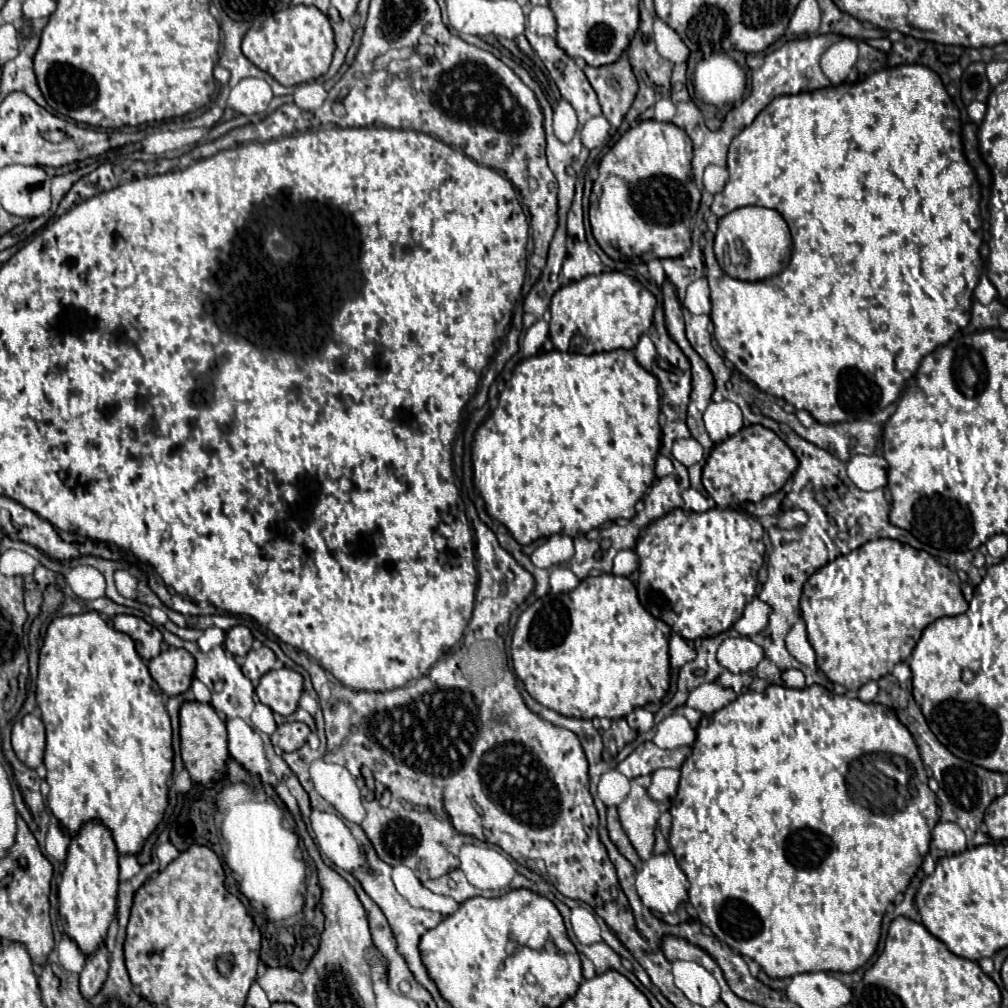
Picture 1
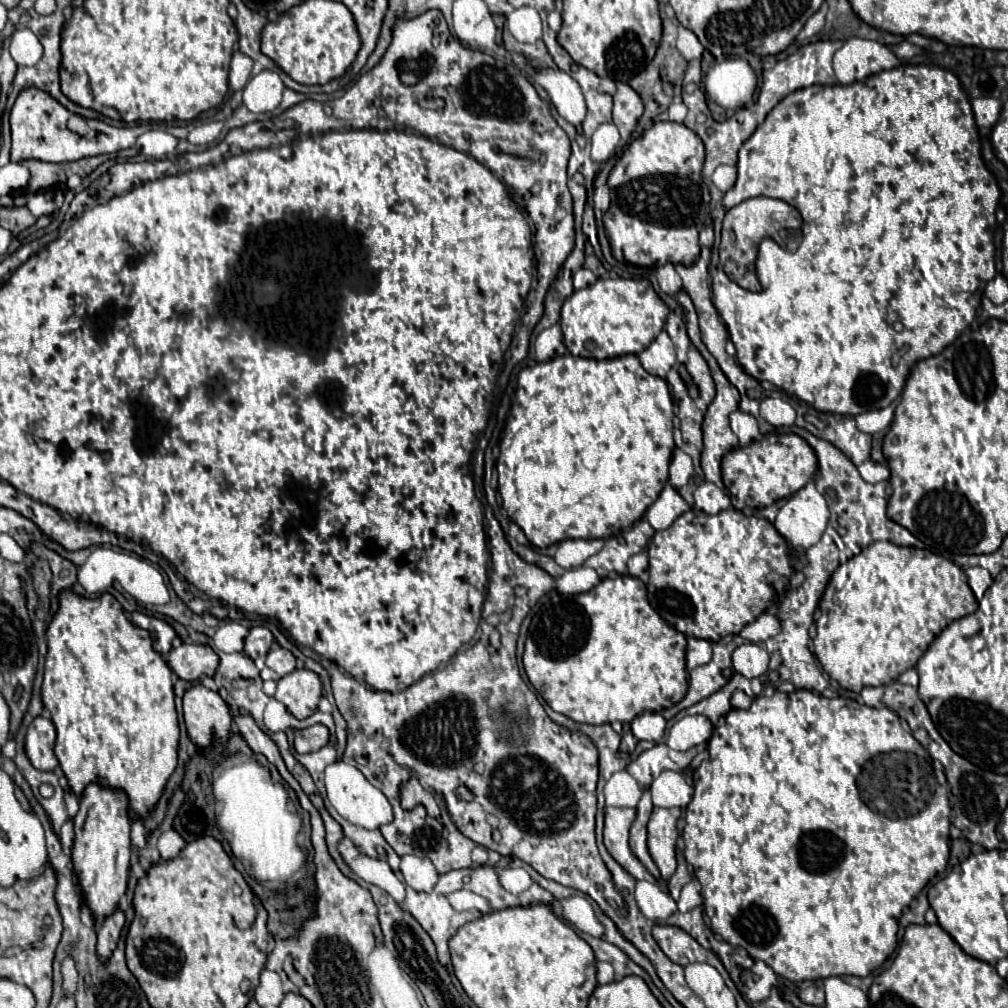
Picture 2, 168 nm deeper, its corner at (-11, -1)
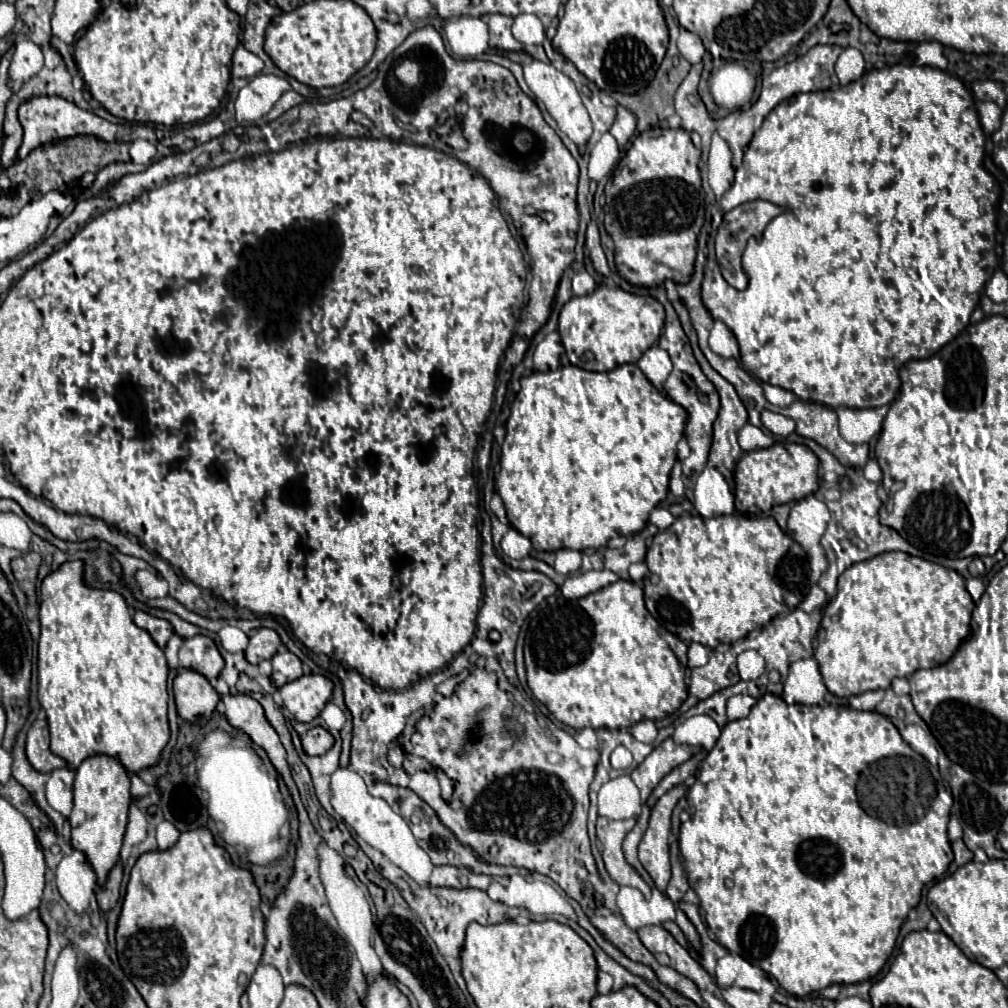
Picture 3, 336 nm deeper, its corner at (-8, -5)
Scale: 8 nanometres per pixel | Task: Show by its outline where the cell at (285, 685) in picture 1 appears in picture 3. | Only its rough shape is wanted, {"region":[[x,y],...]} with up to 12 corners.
{"region":[[300,676],[280,688],[284,708],[312,722],[330,702],[332,680]]}

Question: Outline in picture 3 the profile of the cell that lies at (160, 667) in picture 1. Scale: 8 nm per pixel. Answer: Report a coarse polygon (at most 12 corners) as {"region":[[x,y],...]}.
{"region":[[202,634],[186,638],[182,668],[216,678],[224,668],[216,642]]}

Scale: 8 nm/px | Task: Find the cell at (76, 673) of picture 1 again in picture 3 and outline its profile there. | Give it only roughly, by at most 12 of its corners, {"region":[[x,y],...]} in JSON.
{"region":[[84,562],[40,586],[38,700],[70,766],[158,764],[168,664]]}

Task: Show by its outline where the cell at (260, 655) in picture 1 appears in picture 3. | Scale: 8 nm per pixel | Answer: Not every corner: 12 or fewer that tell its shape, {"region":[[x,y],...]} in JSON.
{"region":[[279,648],[272,658],[276,688],[302,676],[300,658]]}

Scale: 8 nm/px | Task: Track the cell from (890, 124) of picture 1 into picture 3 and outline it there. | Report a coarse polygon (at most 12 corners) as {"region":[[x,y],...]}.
{"region":[[886,66],[780,102],[702,302],[830,408],[970,322],[1000,188],[972,92]]}

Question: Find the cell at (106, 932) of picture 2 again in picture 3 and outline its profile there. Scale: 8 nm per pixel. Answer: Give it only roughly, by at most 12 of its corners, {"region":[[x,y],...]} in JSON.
{"region":[[124,866],[110,870],[104,886],[98,886],[98,906],[108,912],[118,902]]}

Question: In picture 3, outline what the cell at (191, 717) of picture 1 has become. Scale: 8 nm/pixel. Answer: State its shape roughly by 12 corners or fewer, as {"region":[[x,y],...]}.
{"region":[[178,670],[178,714],[210,718],[220,698],[206,676]]}

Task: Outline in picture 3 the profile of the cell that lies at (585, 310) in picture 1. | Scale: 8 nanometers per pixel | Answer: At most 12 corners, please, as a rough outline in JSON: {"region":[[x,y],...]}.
{"region":[[598,286],[560,312],[568,360],[638,362],[658,340],[652,296]]}

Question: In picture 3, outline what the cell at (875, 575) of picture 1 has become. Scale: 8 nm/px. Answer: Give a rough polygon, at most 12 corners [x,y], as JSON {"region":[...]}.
{"region":[[848,566],[818,660],[838,698],[948,662],[974,600],[950,568]]}

